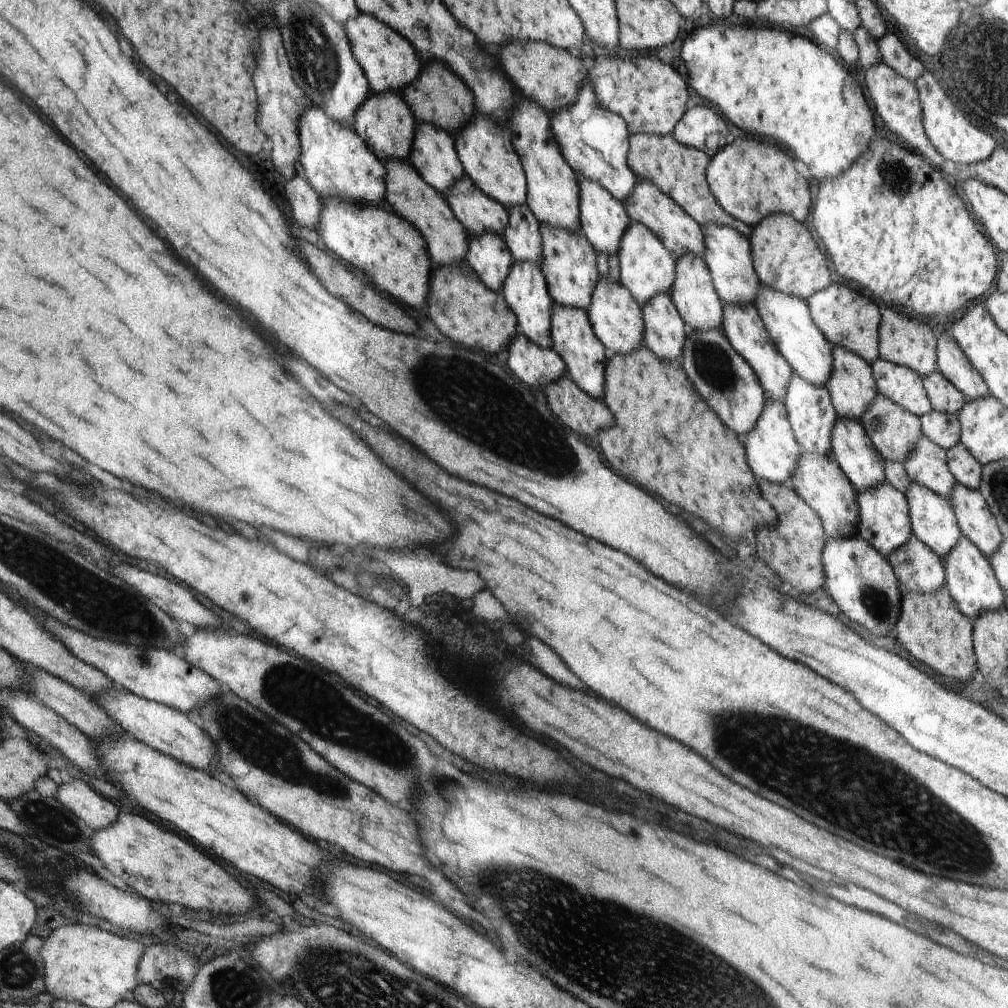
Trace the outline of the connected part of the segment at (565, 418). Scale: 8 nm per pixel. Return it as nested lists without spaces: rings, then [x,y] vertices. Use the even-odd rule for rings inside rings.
[[[568,373],[546,385],[544,392],[553,413],[575,433],[596,436],[600,428],[614,426],[614,416],[604,399],[586,394]]]

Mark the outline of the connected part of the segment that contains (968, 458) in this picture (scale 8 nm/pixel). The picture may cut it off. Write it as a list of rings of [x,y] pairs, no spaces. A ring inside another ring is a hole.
[[[960,441],[946,451],[947,465],[955,480],[964,486],[978,489],[983,469],[978,460]]]

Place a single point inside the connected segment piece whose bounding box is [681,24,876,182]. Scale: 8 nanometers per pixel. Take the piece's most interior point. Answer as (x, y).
(822, 116)

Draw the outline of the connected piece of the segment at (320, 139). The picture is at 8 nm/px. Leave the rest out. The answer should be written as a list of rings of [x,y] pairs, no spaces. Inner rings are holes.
[[[310,105],[297,120],[301,141],[299,170],[320,200],[337,196],[377,207],[386,207],[386,181],[388,171],[374,156],[374,150],[357,133],[354,126],[338,122],[318,105]]]

